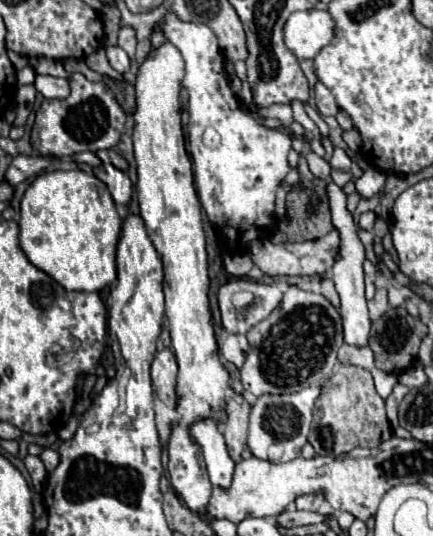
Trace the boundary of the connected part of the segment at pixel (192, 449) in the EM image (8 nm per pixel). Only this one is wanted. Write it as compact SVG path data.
M159 45L151 49L145 61L139 65L135 81L135 129L133 129L133 153L137 161L137 197L141 217L147 233L163 261L163 289L165 289L165 313L171 323L171 343L179 363L177 395L181 421L173 427L169 439L169 475L173 489L183 495L187 507L197 513L205 513L205 505L211 495L211 483L205 467L199 459L199 445L189 437L189 425L197 419L215 417L225 421L221 409L223 393L229 385L229 373L219 361L217 337L211 325L209 311L209 273L205 233L201 223L201 203L195 193L193 167L185 149L185 135L181 127L181 79L185 75L185 63L175 45Z

